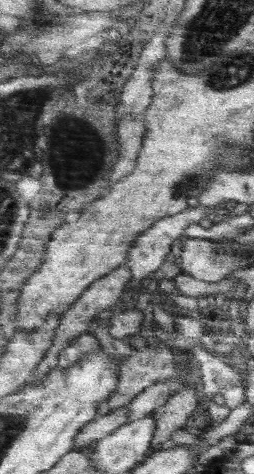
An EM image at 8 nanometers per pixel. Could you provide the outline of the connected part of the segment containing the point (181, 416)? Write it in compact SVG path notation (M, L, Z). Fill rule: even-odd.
M181 389L163 407L157 409L155 418L158 428L155 431L155 439L151 453L163 450L163 443L173 439L173 433L187 425L187 419L193 414L197 406L197 393L194 389Z

